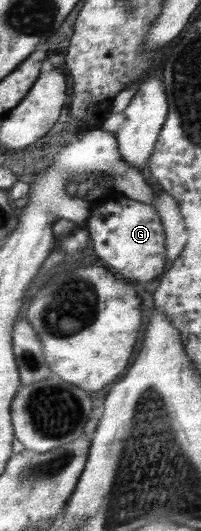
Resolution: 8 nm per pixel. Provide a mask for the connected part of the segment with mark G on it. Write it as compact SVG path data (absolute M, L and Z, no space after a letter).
M123 195L115 201L101 200L87 207L89 218L84 226L91 232L93 251L105 262L105 268L119 273L123 279L145 285L165 273L165 232L161 218L152 205Z

